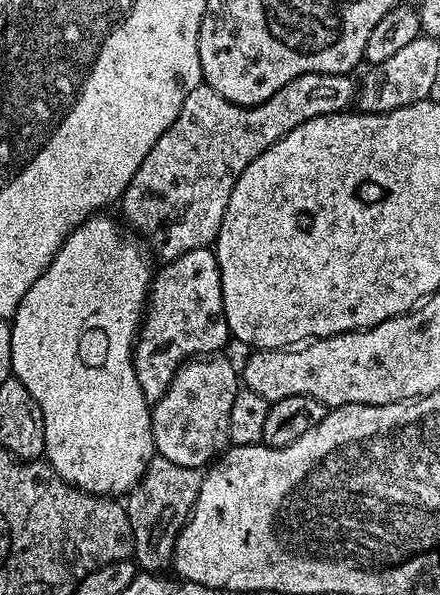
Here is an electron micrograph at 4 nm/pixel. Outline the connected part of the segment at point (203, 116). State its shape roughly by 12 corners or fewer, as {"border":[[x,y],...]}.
{"border":[[306,73],[239,107],[182,101],[120,196],[160,261],[212,247],[238,177],[351,74]]}

